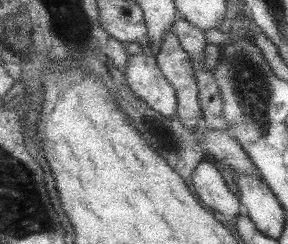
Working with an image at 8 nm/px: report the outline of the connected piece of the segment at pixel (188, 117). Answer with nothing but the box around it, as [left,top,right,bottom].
[155,25,200,129]

